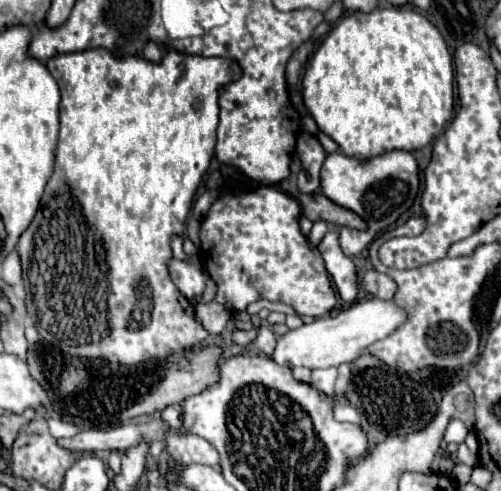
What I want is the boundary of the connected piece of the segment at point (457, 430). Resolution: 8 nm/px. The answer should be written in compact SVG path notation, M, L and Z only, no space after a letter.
M453 419L451 423L449 423L449 427L447 427L447 431L445 431L445 441L447 443L463 443L465 441L465 437L467 437L467 427L463 425L463 421L459 421L459 419Z

